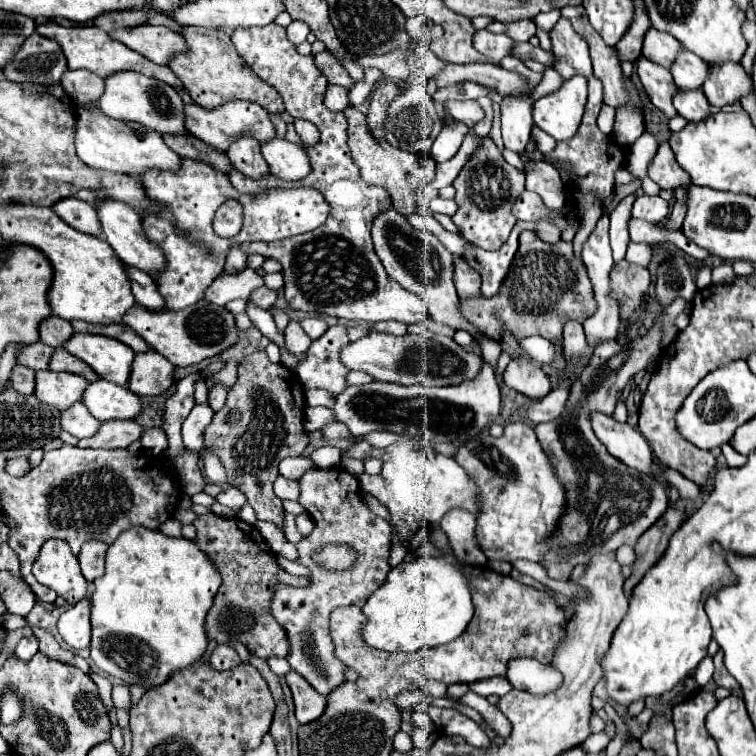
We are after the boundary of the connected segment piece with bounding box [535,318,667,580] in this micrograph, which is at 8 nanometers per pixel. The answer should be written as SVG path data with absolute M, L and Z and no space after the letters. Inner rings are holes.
M661 318L647 330L645 336L631 340L627 350L611 350L609 342L599 344L585 372L571 386L569 402L565 404L561 418L535 426L545 454L549 456L561 482L567 486L567 512L557 534L551 538L549 554L541 562L551 578L569 580L569 572L577 564L589 562L593 554L613 552L621 544L635 546L639 536L649 530L649 526L653 526L653 522L657 522L657 518L667 510L667 488L609 456L603 442L589 426L589 412L601 412L605 416L613 414L625 384L639 370L647 370L651 358L661 352L659 340ZM611 516L621 518L621 528L617 532L605 530Z

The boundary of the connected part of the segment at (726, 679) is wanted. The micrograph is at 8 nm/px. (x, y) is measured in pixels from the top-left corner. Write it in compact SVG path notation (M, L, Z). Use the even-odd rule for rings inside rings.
M721 650L713 656L713 662L715 662L715 674L713 674L715 684L717 684L717 686L723 686L723 688L727 688L727 690L739 692L737 680L725 670L725 664L723 664L723 652L721 652Z

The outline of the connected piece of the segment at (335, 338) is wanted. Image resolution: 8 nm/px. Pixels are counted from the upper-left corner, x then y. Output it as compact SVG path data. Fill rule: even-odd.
M335 324L311 344L311 348L307 350L307 358L295 370L305 390L321 388L327 390L331 398L337 398L337 394L347 388L349 368L343 366L339 352L349 342L351 340L347 336L347 326Z

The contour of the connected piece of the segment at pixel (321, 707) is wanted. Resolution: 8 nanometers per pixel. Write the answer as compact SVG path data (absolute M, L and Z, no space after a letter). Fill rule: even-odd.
M295 670L287 674L287 684L293 692L295 716L301 724L309 724L325 712L327 696L317 694L317 690L313 690L313 686L309 686L309 682L305 678L301 678Z

